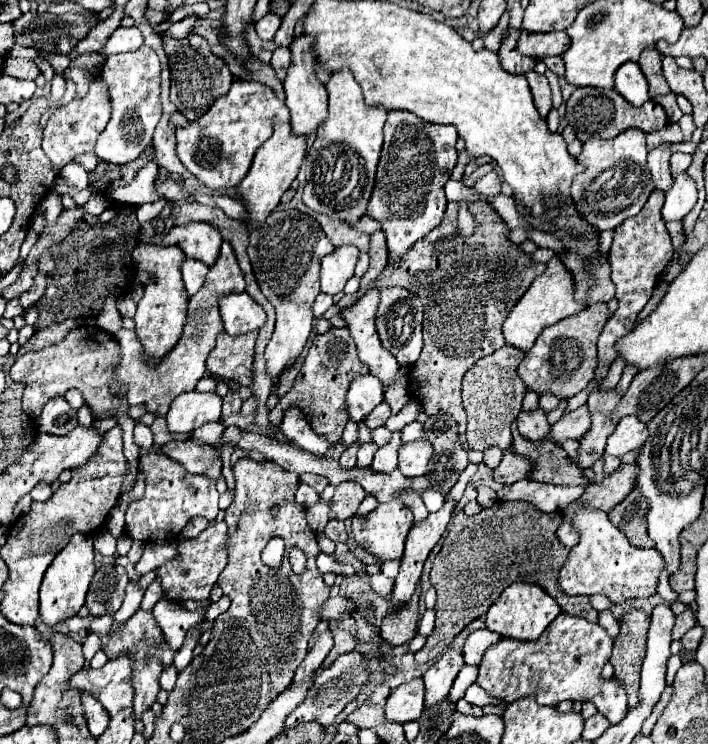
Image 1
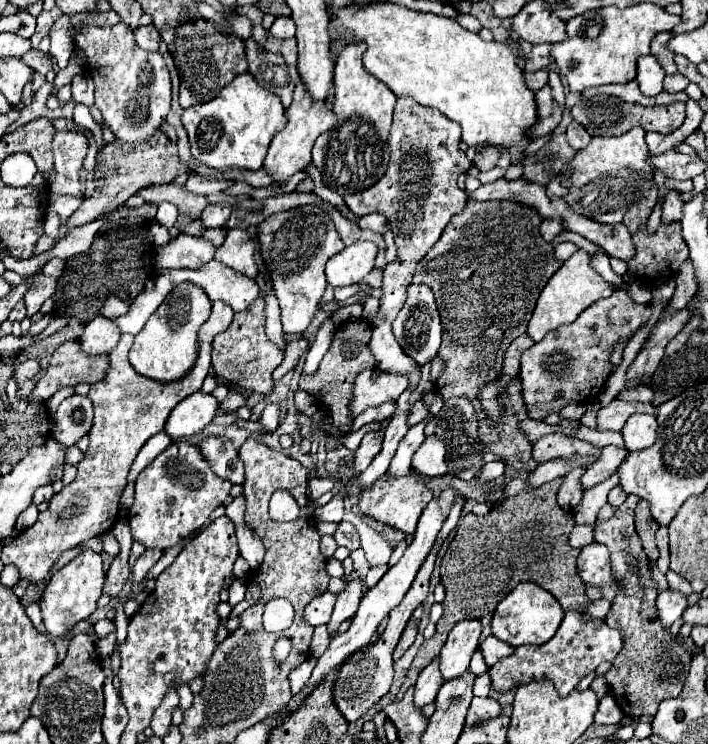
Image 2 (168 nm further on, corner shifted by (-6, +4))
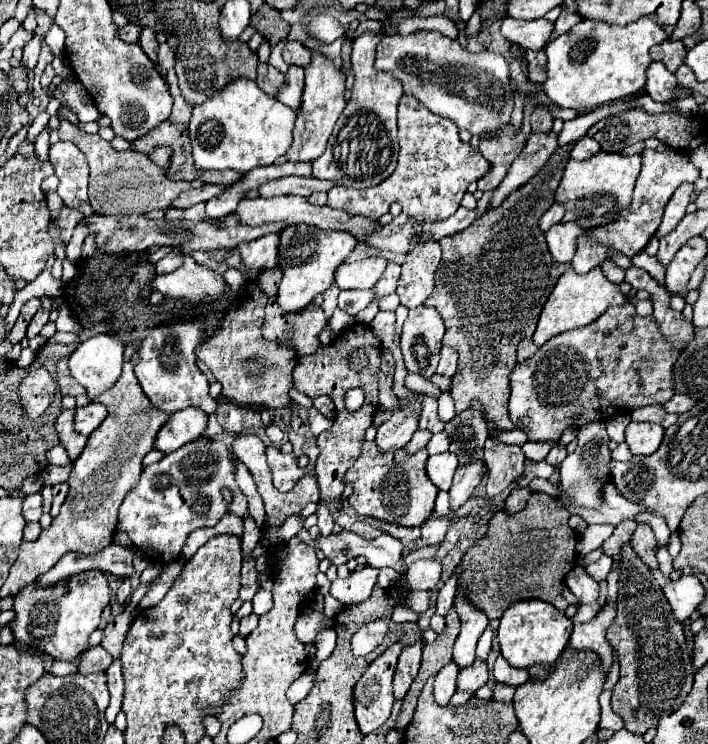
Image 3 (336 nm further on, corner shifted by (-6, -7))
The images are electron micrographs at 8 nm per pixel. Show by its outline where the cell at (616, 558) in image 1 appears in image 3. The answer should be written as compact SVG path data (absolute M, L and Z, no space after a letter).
M602 555L598 561L586 565L584 569L586 569L586 573L588 573L590 577L594 577L596 581L602 581L602 579L606 579L610 567L612 567L612 559L610 559L608 555Z

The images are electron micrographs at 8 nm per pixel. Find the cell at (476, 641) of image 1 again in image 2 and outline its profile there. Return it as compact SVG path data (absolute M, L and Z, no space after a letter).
M490 634L488 638L482 640L480 652L482 652L482 656L484 656L484 662L486 662L488 666L494 666L502 656L508 656L510 652L514 652L514 648L510 648L510 644L506 644L506 642L498 640L494 634Z

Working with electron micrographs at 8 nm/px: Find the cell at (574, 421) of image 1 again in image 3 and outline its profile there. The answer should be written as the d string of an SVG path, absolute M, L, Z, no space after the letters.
M648 405L638 411L632 411L632 421L650 421L660 423L664 429L674 425L678 419L678 413L668 413L662 405Z

